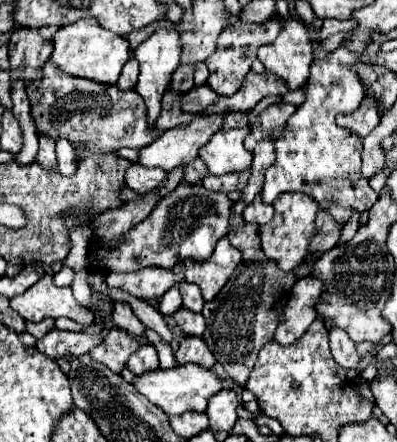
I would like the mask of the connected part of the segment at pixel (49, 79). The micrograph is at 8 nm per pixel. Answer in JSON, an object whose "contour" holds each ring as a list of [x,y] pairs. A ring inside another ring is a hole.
{"contour":[[[51,61],[43,67],[43,79],[39,85],[33,85],[27,89],[29,101],[31,101],[31,117],[37,129],[37,135],[57,139],[67,139],[73,147],[79,143],[89,145],[95,153],[113,153],[121,147],[133,147],[143,149],[153,141],[153,137],[161,135],[167,129],[173,129],[177,125],[191,123],[197,115],[183,113],[181,111],[181,95],[167,91],[163,97],[163,111],[157,119],[157,127],[151,129],[145,117],[145,103],[137,95],[135,89],[121,91],[117,85],[103,85],[97,81],[67,77]]]}

